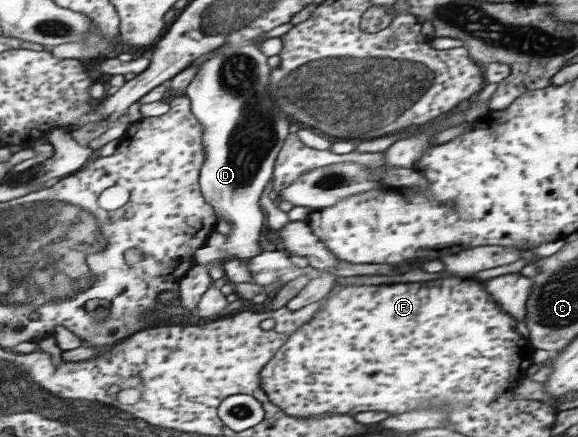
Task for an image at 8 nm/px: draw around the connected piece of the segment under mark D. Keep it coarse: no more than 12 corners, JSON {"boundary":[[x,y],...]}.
{"boundary":[[252,42],[185,92],[205,127],[202,194],[231,226],[197,265],[263,253],[260,206],[289,114]]}

